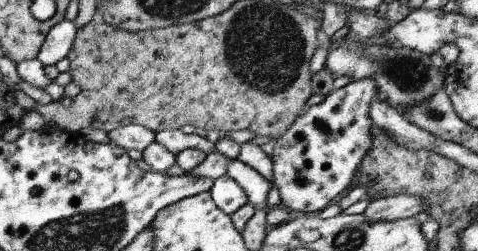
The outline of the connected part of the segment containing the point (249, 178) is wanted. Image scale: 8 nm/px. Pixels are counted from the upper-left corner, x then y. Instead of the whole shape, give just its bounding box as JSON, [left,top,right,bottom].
[226,158,271,210]

